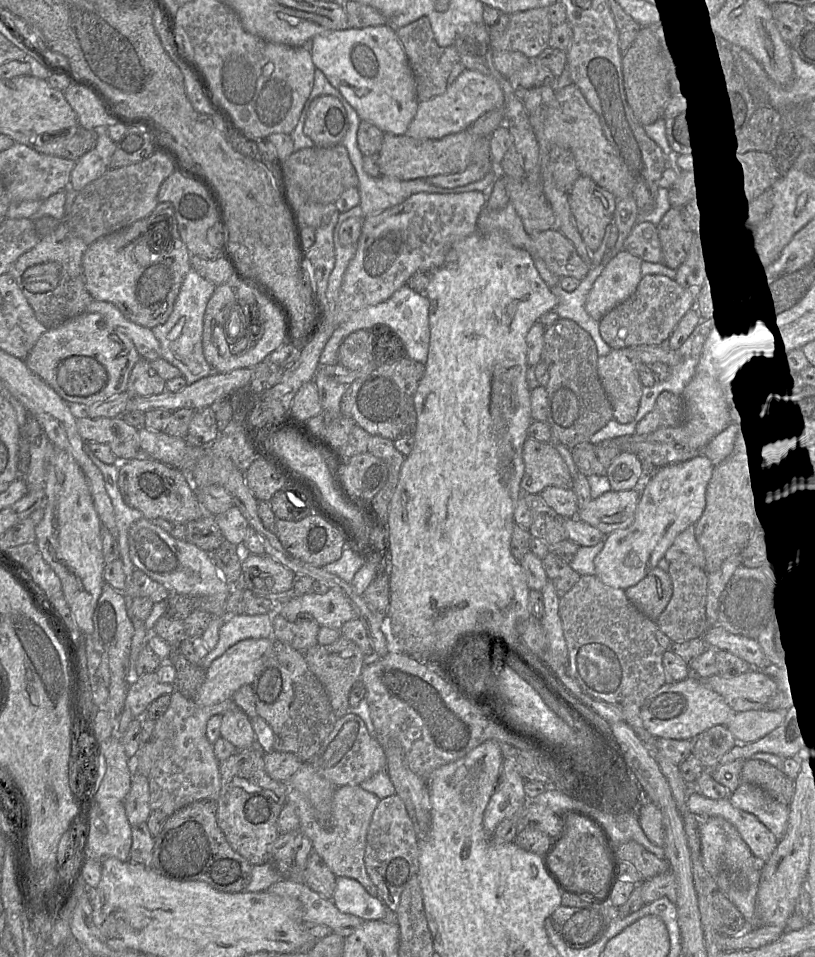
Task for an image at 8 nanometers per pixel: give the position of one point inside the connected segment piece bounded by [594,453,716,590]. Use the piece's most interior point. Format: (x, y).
(672, 498)

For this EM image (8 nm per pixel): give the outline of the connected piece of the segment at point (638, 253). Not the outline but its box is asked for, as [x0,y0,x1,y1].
[623,222,663,264]

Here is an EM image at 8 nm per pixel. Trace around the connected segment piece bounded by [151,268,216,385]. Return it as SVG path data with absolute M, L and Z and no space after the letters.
M191 268L183 279L169 318L165 323L151 329L160 343L160 358L177 367L187 385L191 385L213 372L203 353L202 334L206 306L215 288L214 283L203 278Z

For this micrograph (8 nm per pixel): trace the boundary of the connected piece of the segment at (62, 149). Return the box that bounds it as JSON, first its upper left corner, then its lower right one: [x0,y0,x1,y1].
[34,128,98,161]

